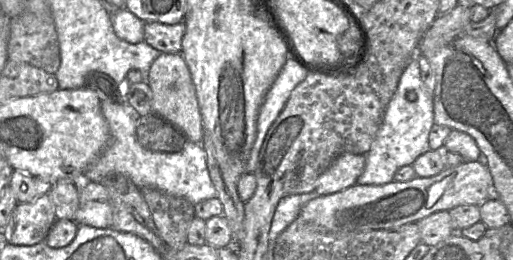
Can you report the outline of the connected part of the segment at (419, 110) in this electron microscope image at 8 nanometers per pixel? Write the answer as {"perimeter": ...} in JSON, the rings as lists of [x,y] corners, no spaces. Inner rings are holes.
{"perimeter":[[[417,55],[413,57],[406,68],[404,69],[396,89],[396,92],[390,100],[382,123],[379,127],[377,135],[369,149],[365,154],[366,162],[362,174],[358,177],[356,184],[358,185],[382,185],[394,181],[396,171],[405,165],[412,165],[412,163],[422,154],[431,150],[429,148],[428,138],[429,133],[434,125],[434,107],[433,107],[433,94],[430,94],[424,87],[420,79],[420,66]],[[414,91],[417,94],[415,101],[407,99],[407,93]]]}

